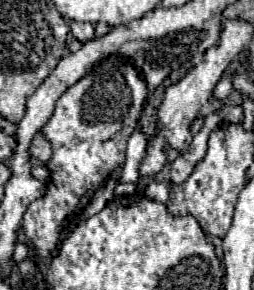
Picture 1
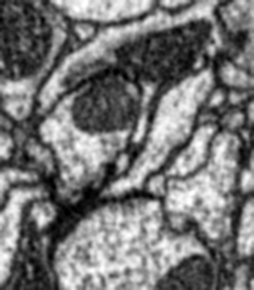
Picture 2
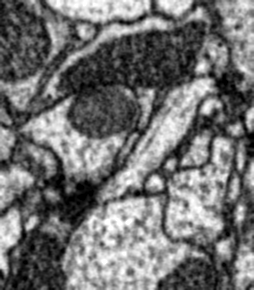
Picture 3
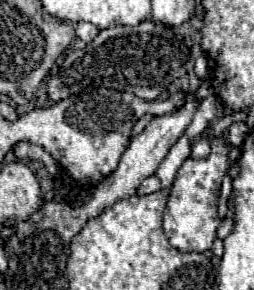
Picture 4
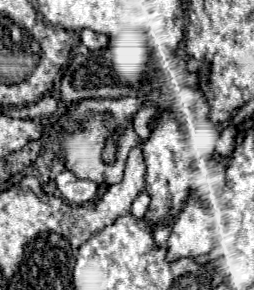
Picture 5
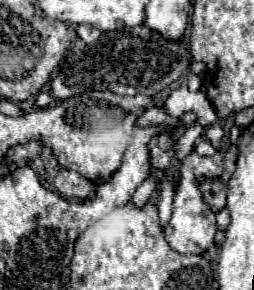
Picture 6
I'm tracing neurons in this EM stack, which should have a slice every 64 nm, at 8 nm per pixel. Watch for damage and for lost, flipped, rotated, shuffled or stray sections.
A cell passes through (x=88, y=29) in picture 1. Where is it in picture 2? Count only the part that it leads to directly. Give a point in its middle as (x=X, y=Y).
(x=84, y=31)

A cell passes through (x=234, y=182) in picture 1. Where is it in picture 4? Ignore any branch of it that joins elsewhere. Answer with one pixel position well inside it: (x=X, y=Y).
(x=192, y=222)

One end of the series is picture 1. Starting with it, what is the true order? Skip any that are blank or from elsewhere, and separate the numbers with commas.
1, 2, 3, 4, 6, 5

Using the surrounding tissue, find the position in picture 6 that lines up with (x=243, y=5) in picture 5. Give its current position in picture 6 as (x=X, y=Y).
(x=245, y=9)

